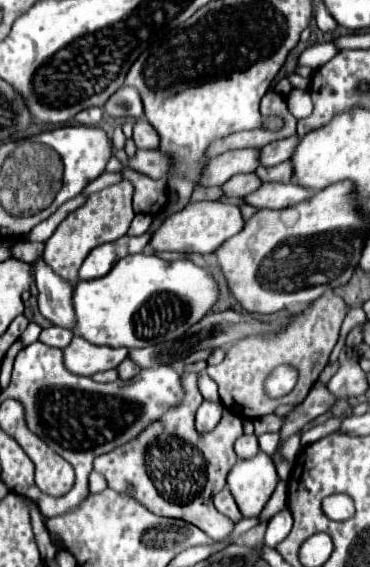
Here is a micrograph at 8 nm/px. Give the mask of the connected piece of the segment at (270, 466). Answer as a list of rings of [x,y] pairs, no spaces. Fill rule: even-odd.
[[[258,453],[252,459],[238,461],[228,473],[228,487],[236,499],[242,517],[256,517],[272,497],[278,473],[272,457]]]

